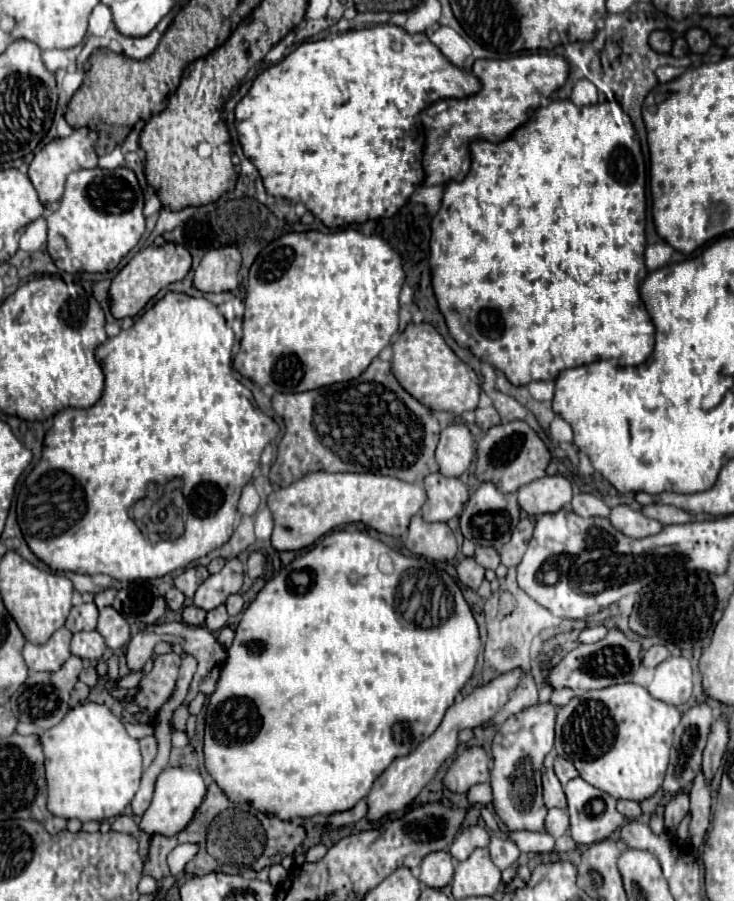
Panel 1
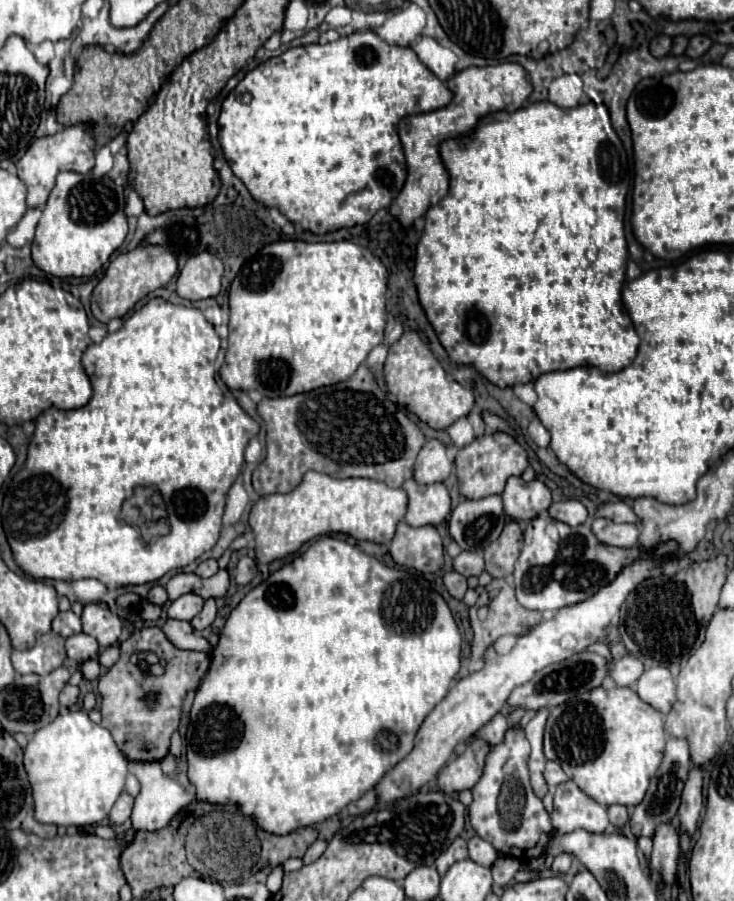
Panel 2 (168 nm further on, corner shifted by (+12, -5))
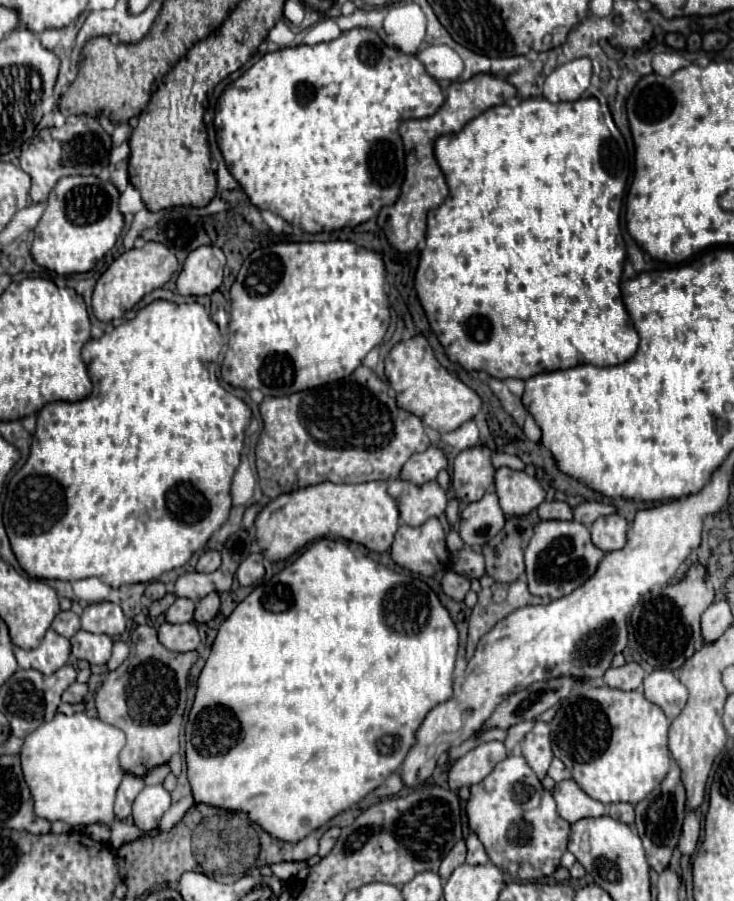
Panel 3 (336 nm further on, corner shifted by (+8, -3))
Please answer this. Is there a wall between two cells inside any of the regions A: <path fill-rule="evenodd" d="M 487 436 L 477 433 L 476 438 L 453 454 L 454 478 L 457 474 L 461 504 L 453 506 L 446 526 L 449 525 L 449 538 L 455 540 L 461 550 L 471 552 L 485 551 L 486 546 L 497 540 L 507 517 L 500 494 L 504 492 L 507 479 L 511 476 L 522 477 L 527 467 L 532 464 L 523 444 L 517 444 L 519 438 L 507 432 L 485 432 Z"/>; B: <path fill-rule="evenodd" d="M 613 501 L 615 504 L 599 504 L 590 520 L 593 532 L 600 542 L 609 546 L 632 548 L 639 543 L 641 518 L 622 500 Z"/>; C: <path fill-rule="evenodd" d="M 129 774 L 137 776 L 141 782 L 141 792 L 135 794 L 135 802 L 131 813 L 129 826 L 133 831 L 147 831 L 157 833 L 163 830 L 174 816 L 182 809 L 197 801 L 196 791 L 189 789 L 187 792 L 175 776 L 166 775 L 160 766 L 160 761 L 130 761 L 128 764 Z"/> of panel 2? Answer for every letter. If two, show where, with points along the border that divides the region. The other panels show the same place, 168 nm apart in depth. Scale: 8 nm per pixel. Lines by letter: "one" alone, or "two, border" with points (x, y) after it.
A: two, border (499, 495), (491, 494), (474, 499), (461, 498)
B: two, border (594, 517), (604, 516), (617, 522), (634, 523), (638, 526)
C: one

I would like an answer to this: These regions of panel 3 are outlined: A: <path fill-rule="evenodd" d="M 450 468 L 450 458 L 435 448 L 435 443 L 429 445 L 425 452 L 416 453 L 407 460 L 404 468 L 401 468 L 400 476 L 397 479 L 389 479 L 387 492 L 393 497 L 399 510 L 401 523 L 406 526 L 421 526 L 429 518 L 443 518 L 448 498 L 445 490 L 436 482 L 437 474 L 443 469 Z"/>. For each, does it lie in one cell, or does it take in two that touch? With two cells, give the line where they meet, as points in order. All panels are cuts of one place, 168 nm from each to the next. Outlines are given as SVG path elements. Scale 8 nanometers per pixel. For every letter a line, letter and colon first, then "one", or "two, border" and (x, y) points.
A: two, border (399, 479), (415, 484), (422, 484), (429, 480), (435, 481)

